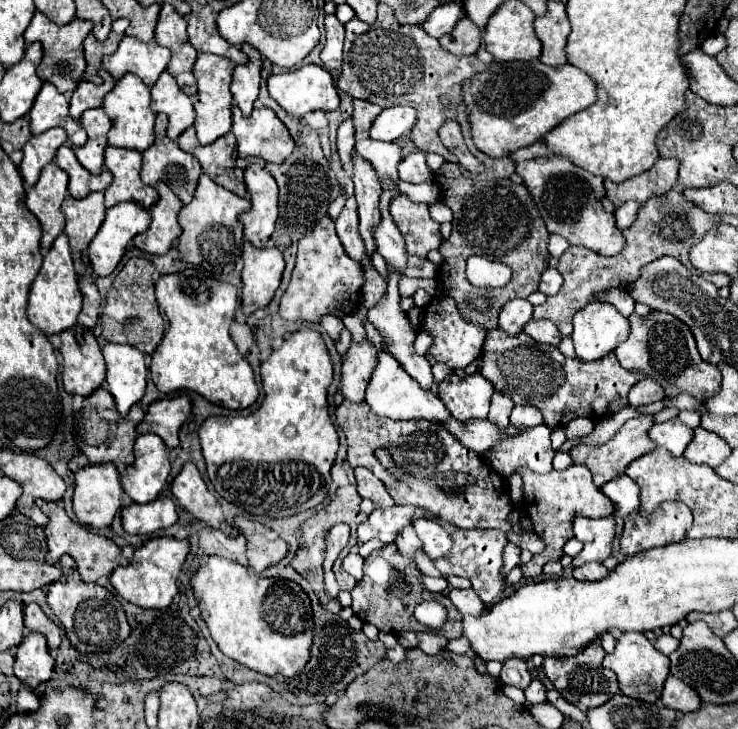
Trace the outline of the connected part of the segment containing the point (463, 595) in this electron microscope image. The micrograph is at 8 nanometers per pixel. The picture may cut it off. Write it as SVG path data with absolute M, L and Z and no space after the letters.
M468 588L468 590L450 590L448 598L460 610L460 614L480 616L486 610L486 606L478 600L478 594L472 588Z

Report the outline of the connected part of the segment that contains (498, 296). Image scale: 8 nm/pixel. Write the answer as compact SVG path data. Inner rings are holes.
M446 162L434 174L434 178L442 190L442 200L450 206L450 210L454 214L452 236L448 240L444 240L442 246L438 248L444 258L444 262L438 268L438 282L442 284L444 292L456 300L456 306L462 308L462 312L464 312L462 318L466 322L474 322L474 324L484 326L486 330L492 330L498 326L500 308L508 300L528 298L532 292L538 290L540 272L546 268L546 256L548 256L546 246L548 246L550 234L548 234L544 220L542 220L542 216L540 216L528 188L524 184L514 184L512 180L488 180L488 182L472 180L472 178L462 176L460 166L452 164L452 162ZM516 208L518 208L518 212L516 212ZM472 254L508 264L512 268L512 280L506 286L498 289L485 290L472 286L462 272L454 270L454 268L464 266L466 258ZM456 262L460 262L460 264L456 266ZM468 294L490 298L492 308L484 314L470 314L470 308L466 306Z

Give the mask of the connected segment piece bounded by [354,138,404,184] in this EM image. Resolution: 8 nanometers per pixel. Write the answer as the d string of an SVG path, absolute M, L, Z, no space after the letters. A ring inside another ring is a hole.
M358 138L354 146L356 154L366 158L384 180L388 178L388 184L396 184L396 168L404 160L402 146L398 142L378 142L372 138Z

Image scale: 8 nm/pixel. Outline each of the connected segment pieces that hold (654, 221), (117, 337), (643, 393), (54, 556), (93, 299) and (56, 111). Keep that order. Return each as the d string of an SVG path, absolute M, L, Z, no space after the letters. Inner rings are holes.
M672 188L670 192L662 196L648 198L642 208L640 216L636 218L636 224L626 228L622 234L626 238L626 246L616 256L596 256L596 252L590 252L580 246L570 246L558 260L558 270L564 276L564 284L556 296L546 298L542 306L534 306L534 318L546 318L552 320L562 336L572 334L572 318L578 310L582 310L586 304L596 302L600 294L620 288L628 290L632 282L640 278L640 268L662 258L662 256L674 256L678 258L688 270L694 270L688 260L690 246L704 236L710 228L720 224L718 216L712 216L698 208L696 204L684 200L680 188Z
M130 258L124 268L114 278L106 306L102 308L100 326L102 326L102 340L118 342L118 344L132 344L144 354L152 354L164 336L164 320L160 316L156 298L154 298L154 264L146 258Z
M640 380L638 384L634 384L634 388L630 388L630 394L628 394L628 400L632 406L652 404L662 398L664 398L664 388L660 388L660 384L656 384L654 380Z
M38 500L36 502L40 506L40 510L44 510L44 514L50 518L48 526L44 528L46 536L48 536L48 564L56 564L60 560L62 554L70 554L76 560L78 572L82 576L84 582L96 582L102 576L110 576L114 572L114 568L118 566L128 566L130 562L122 556L122 550L104 536L92 534L90 530L86 530L84 526L80 526L78 522L70 520L64 506L60 502L48 502L48 500Z
M80 278L80 290L82 290L82 296L84 296L84 306L82 306L82 312L78 316L78 322L86 328L94 328L96 322L98 322L98 316L100 316L100 292L94 284L94 278Z
M46 82L30 110L30 130L32 134L42 134L54 126L64 128L74 146L82 146L88 140L84 128L70 118L66 96Z

